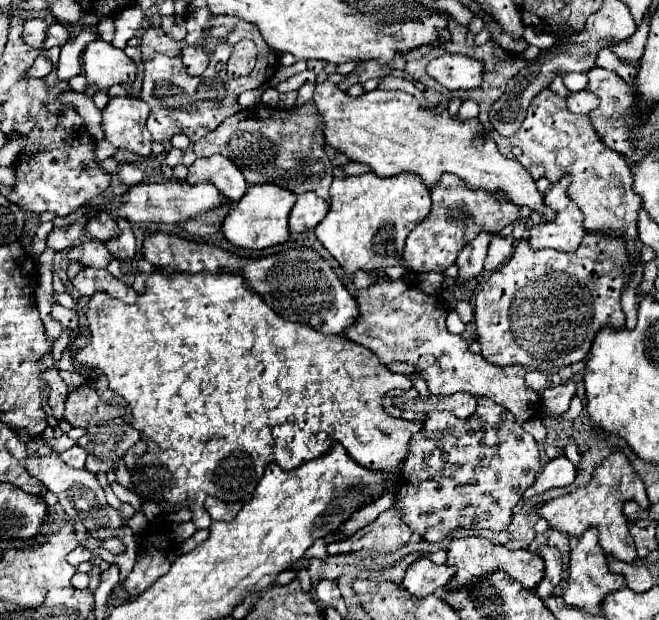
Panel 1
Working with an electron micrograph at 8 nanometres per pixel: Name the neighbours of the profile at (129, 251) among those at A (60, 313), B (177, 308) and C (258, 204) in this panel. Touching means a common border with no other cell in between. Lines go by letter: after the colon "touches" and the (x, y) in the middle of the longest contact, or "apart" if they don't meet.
A: apart
B: apart
C: apart

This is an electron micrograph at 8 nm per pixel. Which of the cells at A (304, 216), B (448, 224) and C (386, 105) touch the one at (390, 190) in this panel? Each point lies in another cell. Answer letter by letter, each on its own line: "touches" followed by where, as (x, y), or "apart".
A: touches (324, 217)
B: touches (418, 223)
C: touches (400, 173)

